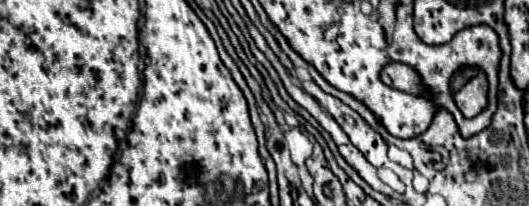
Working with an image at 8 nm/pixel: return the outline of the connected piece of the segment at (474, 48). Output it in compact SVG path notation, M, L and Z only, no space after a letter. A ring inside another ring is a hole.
M466 29L466 47L450 49L466 57L464 67L478 67L488 75L488 107L478 115L478 133L486 129L498 109L498 67L502 49L494 29Z

